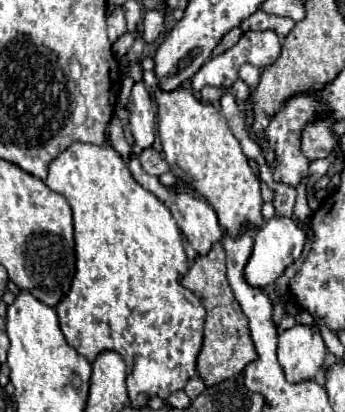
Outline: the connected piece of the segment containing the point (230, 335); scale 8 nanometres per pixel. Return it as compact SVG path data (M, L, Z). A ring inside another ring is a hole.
M216 243L208 255L204 255L204 257L198 255L194 259L190 271L184 277L180 277L180 283L184 283L184 287L190 289L208 311L206 325L204 325L204 343L202 343L202 351L198 355L198 365L196 365L198 375L202 377L202 381L206 385L216 385L220 381L240 375L248 363L256 361L258 353L250 339L248 319L242 313L238 301L234 299L234 293L226 279L224 247L220 243Z

